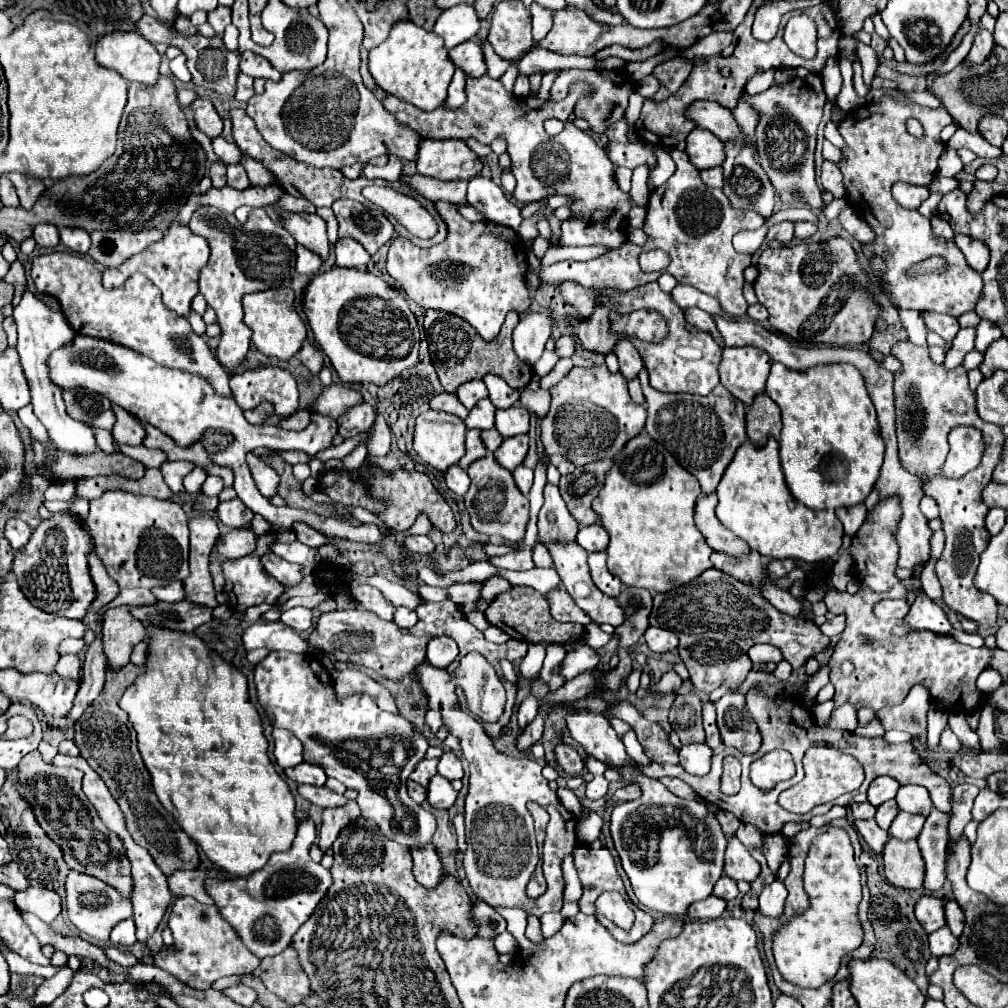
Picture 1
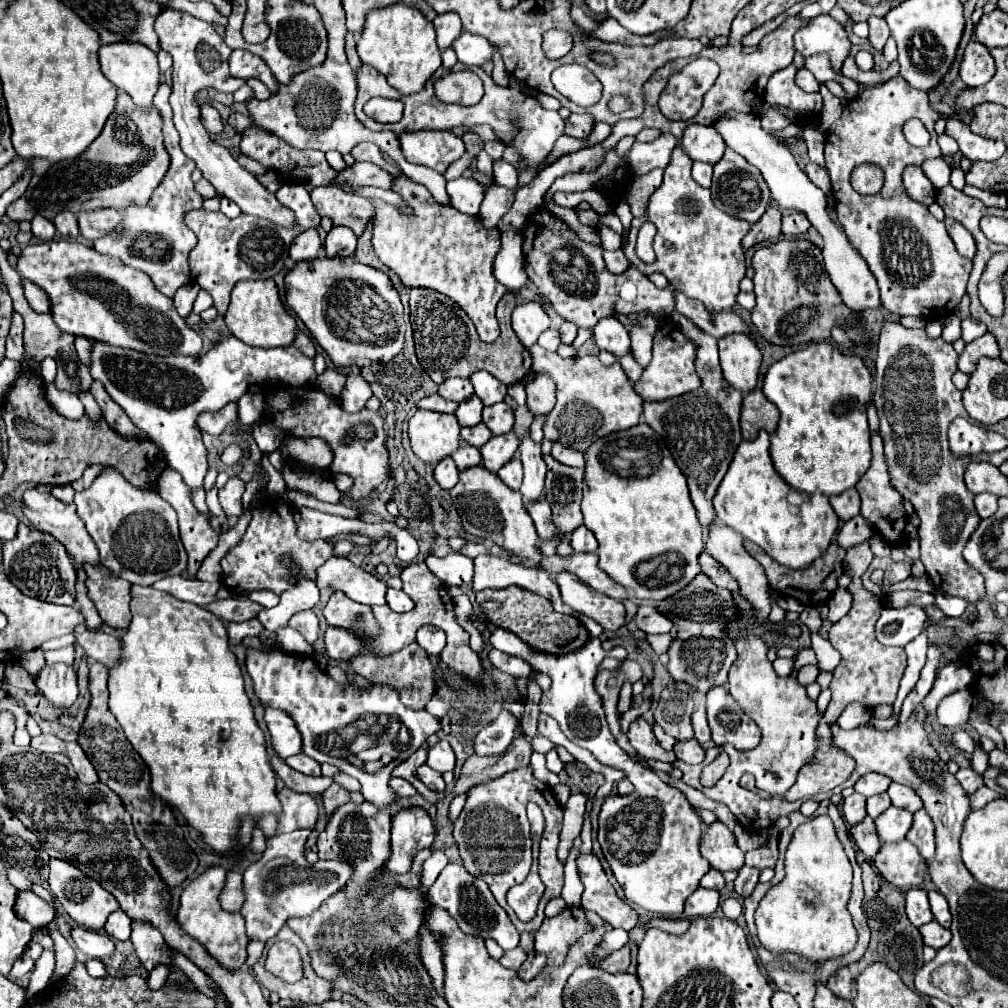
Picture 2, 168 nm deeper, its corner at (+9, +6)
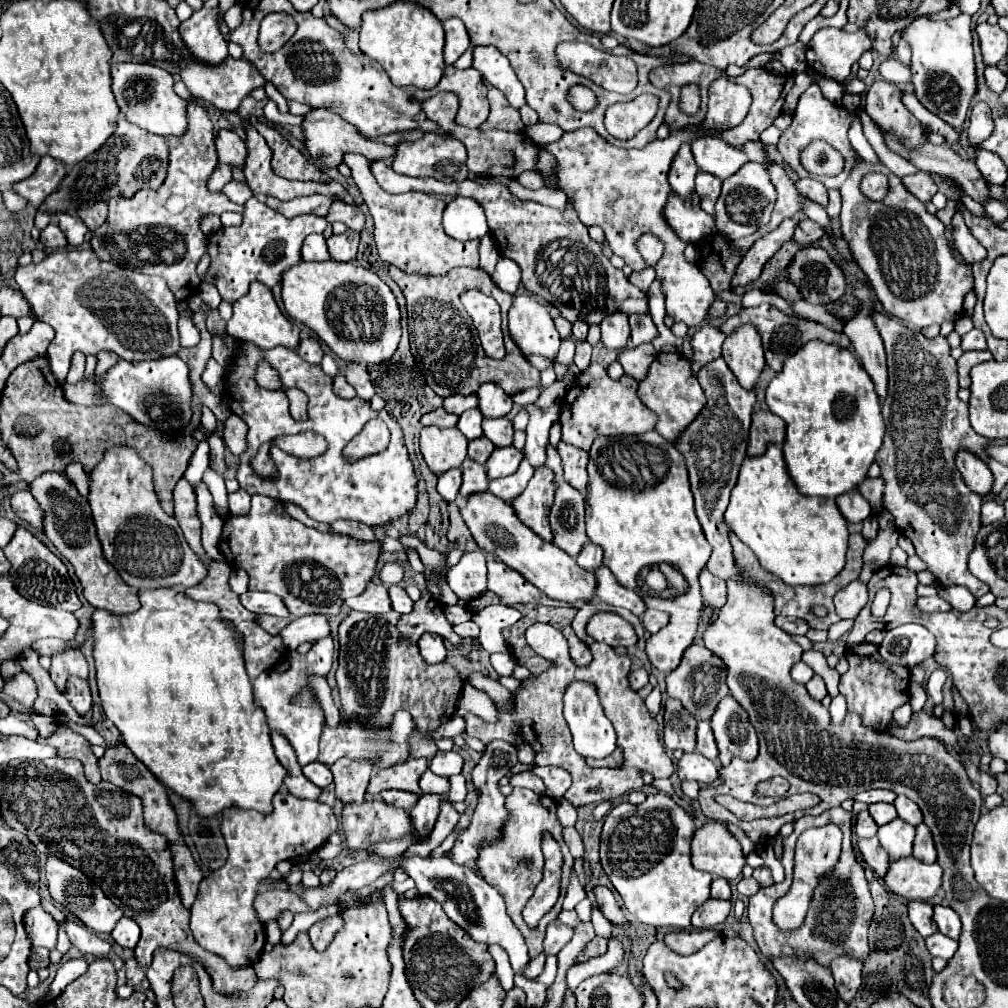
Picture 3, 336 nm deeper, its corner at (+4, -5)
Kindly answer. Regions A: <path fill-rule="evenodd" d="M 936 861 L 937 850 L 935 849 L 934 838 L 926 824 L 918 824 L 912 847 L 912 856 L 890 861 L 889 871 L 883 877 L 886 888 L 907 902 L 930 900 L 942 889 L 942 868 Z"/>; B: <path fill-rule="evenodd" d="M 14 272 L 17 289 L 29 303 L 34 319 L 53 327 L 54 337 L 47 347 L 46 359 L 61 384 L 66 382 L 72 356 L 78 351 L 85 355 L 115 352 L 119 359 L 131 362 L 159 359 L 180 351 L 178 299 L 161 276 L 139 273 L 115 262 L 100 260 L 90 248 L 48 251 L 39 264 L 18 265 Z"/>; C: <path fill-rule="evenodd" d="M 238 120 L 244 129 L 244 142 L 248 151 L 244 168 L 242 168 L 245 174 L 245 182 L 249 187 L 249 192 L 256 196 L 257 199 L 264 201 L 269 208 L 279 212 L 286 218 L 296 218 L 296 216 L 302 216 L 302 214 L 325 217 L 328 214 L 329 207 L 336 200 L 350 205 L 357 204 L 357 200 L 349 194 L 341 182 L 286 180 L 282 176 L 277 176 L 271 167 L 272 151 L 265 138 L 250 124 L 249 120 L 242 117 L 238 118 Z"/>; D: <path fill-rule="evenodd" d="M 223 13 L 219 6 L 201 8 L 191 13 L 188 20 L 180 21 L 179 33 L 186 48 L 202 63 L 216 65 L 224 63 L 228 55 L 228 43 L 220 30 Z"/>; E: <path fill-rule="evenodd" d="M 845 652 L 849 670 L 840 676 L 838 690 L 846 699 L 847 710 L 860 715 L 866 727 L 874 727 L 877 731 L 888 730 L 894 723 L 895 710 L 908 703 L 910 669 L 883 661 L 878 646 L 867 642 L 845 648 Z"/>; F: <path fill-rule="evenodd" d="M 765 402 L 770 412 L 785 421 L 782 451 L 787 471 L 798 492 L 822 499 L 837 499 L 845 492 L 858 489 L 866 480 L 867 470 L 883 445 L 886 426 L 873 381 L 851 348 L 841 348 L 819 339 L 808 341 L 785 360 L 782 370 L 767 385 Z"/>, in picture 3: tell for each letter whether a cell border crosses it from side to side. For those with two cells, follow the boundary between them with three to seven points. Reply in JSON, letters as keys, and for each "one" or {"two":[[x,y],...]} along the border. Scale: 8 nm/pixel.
{"A":{"two":[[912,856],[927,863],[935,863]]},"B":"one","C":{"two":[[337,199],[331,195],[312,193],[287,200],[281,200],[268,195],[264,200]]},"D":"one","E":"one","F":"one"}

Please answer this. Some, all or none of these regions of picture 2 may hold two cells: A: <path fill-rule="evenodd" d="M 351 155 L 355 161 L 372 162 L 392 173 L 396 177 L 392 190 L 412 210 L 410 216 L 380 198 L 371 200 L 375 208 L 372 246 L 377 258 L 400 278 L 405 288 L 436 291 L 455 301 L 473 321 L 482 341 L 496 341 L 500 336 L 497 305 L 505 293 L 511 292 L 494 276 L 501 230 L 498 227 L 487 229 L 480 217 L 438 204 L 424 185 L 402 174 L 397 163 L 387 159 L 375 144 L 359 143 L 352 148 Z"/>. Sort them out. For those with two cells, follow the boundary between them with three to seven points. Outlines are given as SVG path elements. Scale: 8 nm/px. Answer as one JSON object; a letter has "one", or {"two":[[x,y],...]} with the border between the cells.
{"A":"one"}

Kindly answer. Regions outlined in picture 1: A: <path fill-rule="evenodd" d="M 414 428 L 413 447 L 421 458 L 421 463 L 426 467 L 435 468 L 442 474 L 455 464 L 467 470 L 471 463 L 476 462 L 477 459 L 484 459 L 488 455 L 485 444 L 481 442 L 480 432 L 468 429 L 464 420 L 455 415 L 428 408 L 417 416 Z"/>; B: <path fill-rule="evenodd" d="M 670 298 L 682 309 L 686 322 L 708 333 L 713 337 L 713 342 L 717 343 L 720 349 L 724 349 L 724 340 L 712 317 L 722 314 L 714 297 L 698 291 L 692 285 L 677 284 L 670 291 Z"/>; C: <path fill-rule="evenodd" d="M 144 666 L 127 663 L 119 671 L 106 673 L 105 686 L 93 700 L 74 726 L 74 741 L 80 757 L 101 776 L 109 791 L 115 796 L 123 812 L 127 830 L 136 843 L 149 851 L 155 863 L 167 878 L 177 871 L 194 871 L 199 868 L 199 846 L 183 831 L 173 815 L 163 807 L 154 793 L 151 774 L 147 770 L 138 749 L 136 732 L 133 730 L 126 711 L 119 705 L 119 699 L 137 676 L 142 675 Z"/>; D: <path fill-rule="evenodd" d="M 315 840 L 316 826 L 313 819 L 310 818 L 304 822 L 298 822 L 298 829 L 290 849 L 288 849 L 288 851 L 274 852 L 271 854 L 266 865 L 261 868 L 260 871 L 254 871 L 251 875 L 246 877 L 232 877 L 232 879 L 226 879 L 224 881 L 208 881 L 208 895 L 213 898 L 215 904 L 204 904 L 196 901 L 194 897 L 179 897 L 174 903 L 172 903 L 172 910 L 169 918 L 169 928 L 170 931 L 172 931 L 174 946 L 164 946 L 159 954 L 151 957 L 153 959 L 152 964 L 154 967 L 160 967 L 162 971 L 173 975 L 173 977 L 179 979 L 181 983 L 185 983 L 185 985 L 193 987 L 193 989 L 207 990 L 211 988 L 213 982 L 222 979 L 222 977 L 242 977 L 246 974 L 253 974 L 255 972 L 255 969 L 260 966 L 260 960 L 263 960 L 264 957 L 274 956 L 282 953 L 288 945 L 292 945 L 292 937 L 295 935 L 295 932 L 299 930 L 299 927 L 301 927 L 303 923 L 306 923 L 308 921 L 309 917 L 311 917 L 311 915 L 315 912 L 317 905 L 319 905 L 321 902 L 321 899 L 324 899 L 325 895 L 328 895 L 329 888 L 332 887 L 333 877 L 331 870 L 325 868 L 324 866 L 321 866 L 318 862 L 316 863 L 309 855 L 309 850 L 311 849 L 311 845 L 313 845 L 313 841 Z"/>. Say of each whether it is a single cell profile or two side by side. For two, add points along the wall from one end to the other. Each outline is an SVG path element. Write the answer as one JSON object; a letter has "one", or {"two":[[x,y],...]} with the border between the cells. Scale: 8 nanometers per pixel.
{"A":{"two":[[468,429],[465,432],[465,451],[458,460],[458,463]]},"B":{"two":[[683,311],[688,308],[697,307],[712,315]]},"C":"one","D":{"two":[[215,903],[220,914],[236,930],[244,946],[259,960]]}}

